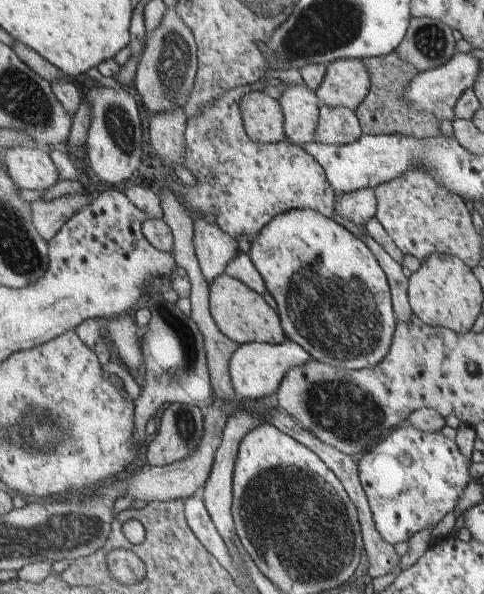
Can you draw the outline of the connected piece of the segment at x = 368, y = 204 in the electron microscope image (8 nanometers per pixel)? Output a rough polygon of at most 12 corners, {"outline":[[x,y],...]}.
{"outline":[[376,188],[343,194],[336,211],[357,226],[376,217]]}

